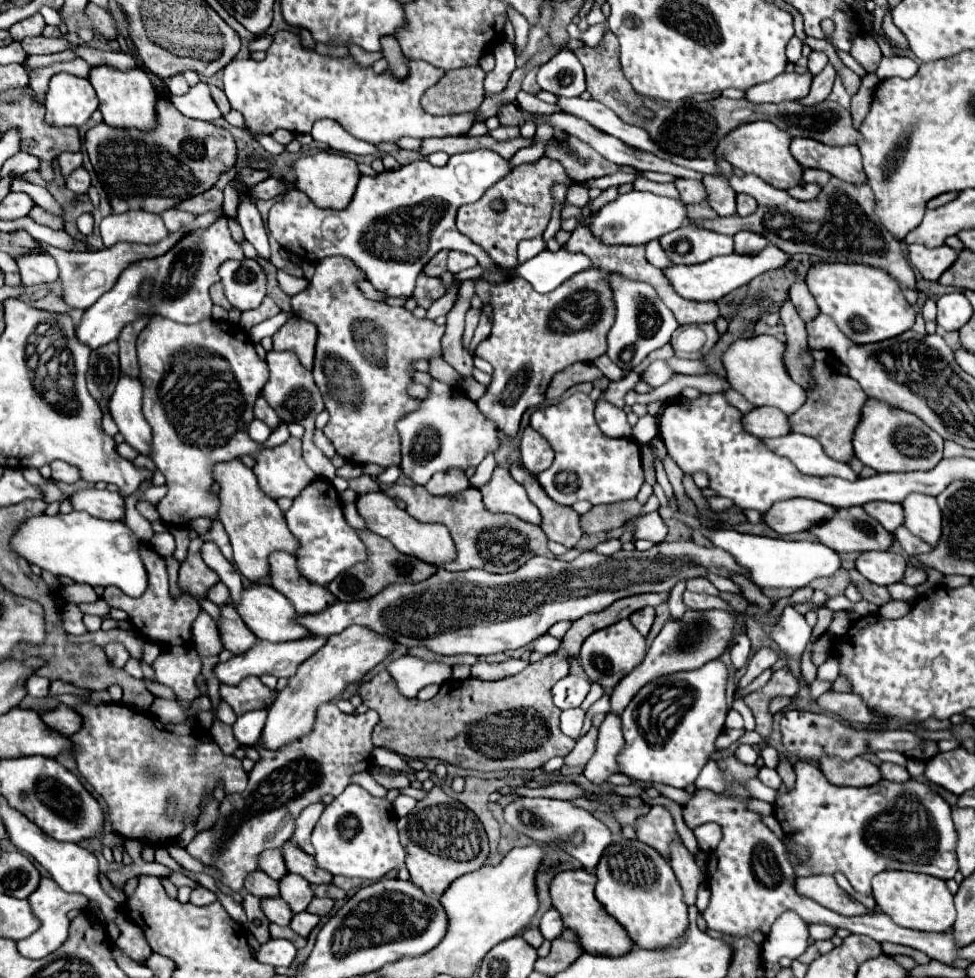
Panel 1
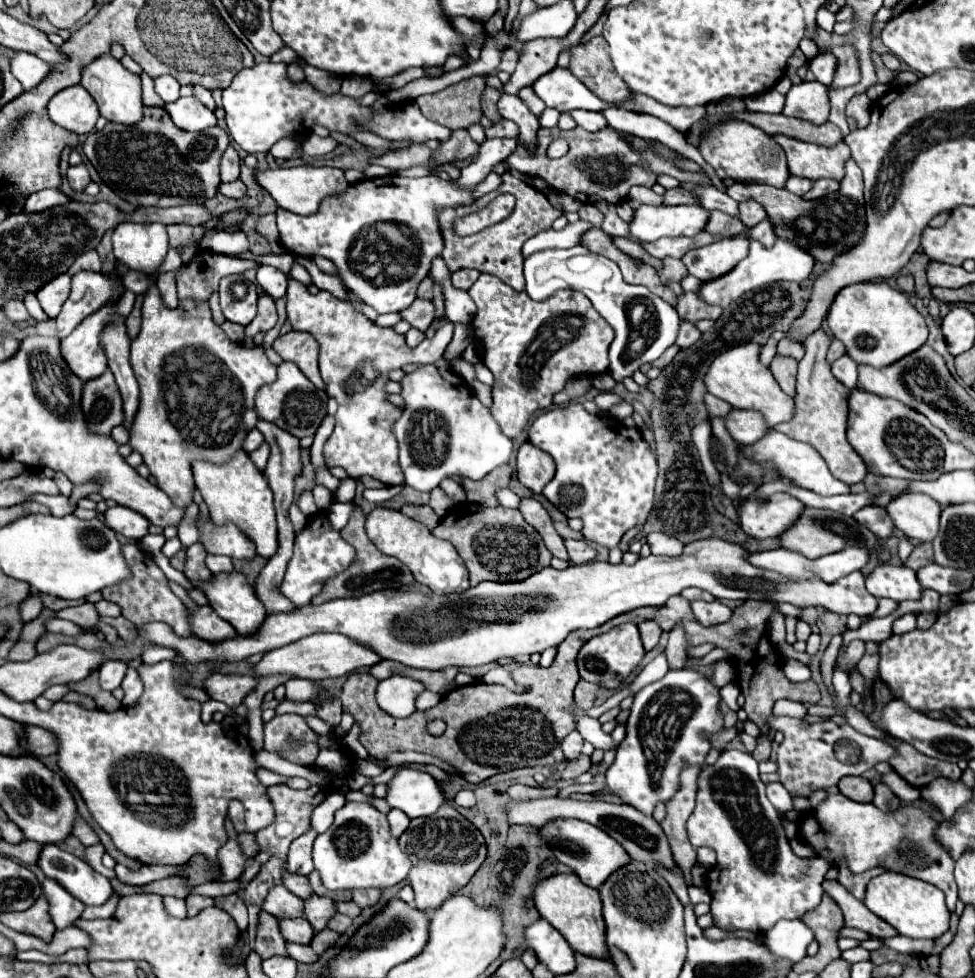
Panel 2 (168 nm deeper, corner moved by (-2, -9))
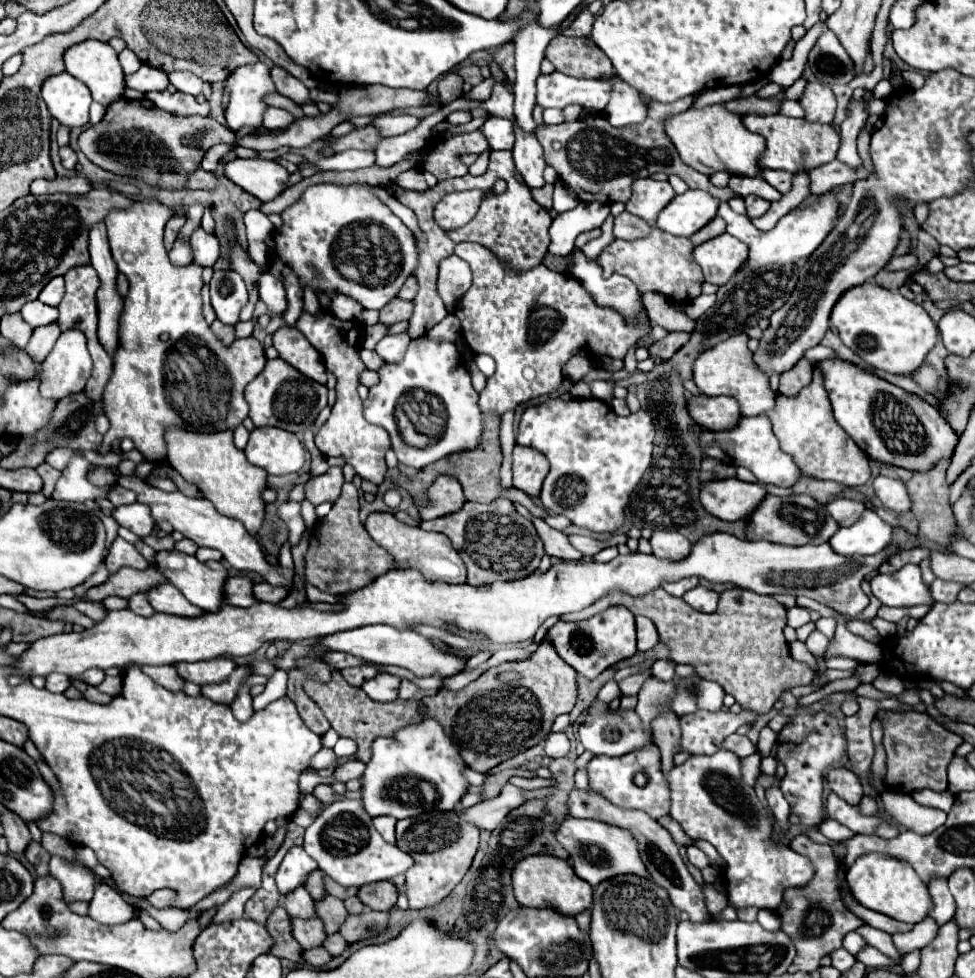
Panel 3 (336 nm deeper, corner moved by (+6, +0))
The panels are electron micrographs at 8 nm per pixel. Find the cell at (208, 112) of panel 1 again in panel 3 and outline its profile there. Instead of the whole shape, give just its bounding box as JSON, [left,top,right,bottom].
[145,90,209,116]

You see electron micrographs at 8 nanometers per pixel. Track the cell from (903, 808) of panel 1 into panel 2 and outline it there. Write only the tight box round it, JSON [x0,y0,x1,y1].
[799,793,957,911]

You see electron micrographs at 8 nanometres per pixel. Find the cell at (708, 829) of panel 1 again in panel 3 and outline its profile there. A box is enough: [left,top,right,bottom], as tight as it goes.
[687,846,709,870]

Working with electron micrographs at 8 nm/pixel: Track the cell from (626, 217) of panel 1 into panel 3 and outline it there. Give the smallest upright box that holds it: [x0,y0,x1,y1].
[657,190,719,236]

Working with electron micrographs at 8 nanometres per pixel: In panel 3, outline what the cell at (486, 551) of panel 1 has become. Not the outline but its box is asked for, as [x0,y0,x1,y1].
[421,496,545,586]

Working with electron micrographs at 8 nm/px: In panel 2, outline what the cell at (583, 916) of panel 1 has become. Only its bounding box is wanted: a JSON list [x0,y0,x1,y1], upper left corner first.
[535,873,609,959]

